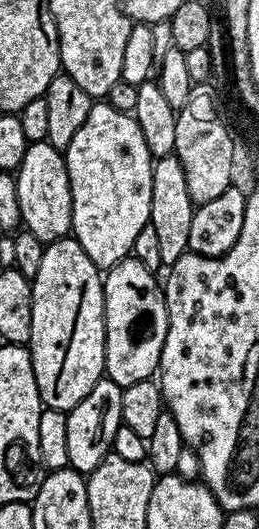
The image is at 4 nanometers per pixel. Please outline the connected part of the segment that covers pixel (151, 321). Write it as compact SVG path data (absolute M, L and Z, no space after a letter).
M134 255L106 270L103 318L107 342L103 367L108 381L125 386L150 381L156 376L167 334L167 304L163 298L163 285L157 278Z

